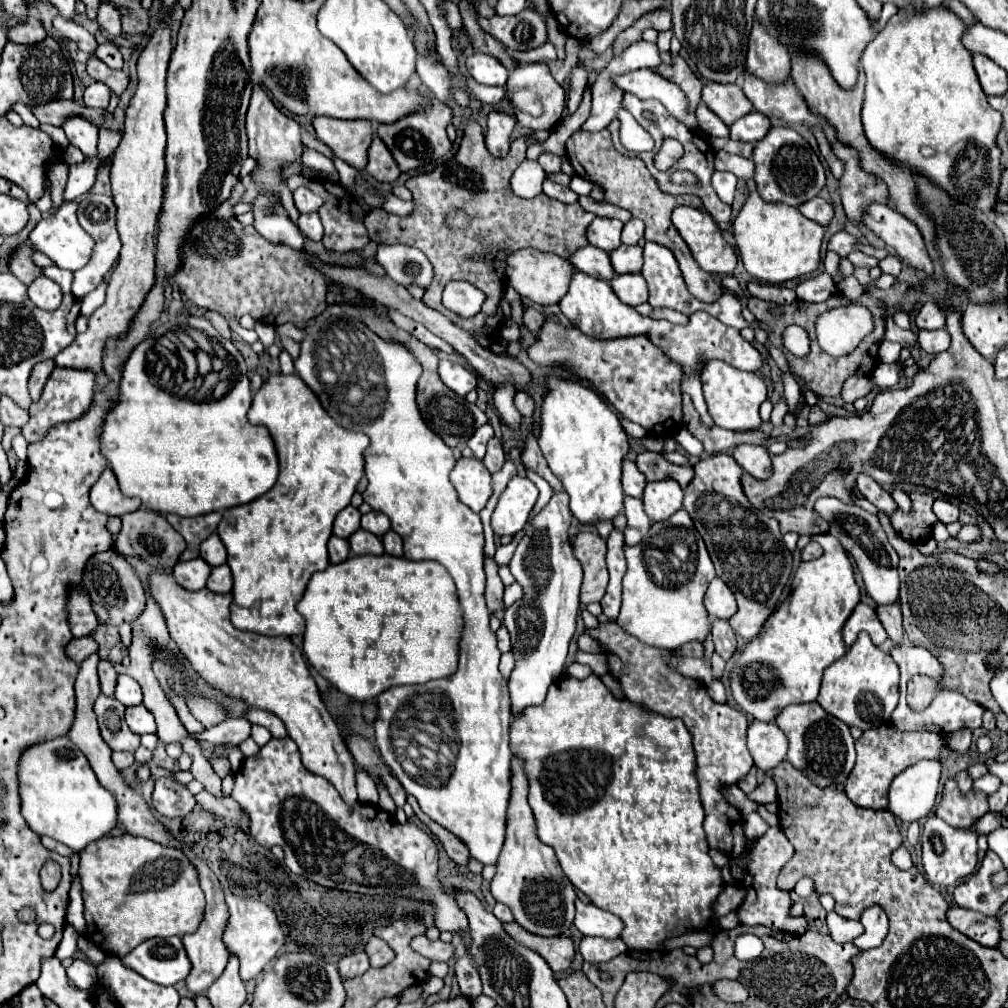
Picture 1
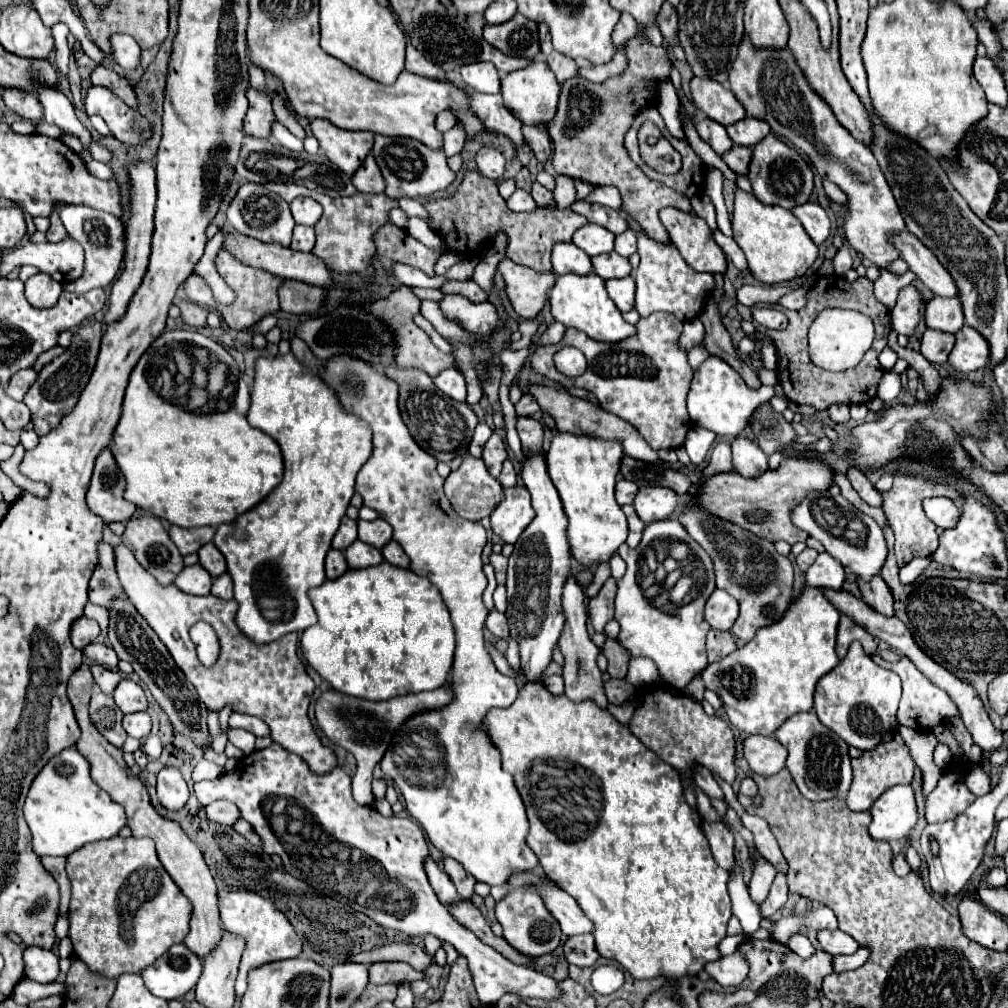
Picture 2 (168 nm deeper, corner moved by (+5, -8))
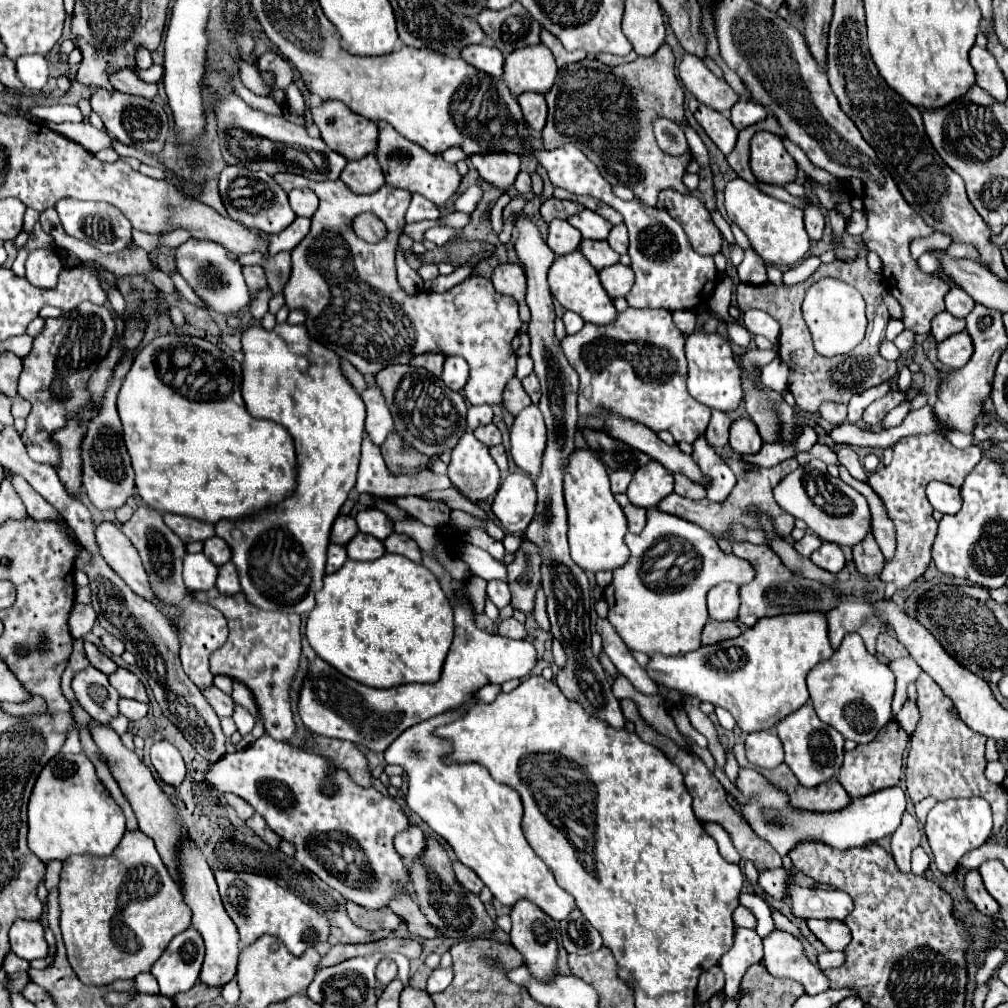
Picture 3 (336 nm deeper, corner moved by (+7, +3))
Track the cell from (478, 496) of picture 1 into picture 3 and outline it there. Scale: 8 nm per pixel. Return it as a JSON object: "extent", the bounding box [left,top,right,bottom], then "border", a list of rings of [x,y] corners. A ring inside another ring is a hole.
{"extent":[449,433,499,503],"border":[[[465,433],[451,451],[449,479],[467,495],[467,499],[479,503],[499,489],[499,469],[489,455],[489,449],[475,439],[473,433]]]}

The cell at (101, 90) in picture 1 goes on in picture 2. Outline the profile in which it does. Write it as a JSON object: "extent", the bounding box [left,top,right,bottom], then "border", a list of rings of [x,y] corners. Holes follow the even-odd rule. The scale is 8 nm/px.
{"extent":[85,86,151,144],"border":[[[91,86],[85,96],[85,112],[99,114],[105,124],[111,128],[111,134],[125,144],[141,144],[151,136],[147,120],[125,106],[117,96],[111,94],[105,86]]]}

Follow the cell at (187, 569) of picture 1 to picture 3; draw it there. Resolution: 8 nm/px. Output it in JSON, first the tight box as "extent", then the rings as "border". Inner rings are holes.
{"extent":[183,555,217,591],"border":[[[187,555],[183,559],[183,579],[189,591],[209,591],[217,581],[217,567],[203,555]]]}

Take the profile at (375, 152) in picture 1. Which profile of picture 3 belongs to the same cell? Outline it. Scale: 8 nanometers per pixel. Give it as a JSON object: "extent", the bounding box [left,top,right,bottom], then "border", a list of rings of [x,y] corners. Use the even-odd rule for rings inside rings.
{"extent":[339,155,383,193],"border":[[[365,155],[359,161],[349,161],[339,177],[353,193],[375,193],[383,183],[383,171],[375,155]]]}

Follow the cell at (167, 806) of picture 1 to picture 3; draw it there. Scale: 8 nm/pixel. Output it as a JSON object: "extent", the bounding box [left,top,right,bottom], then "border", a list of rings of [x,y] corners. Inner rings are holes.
{"extent":[151,741,185,785],"border":[[[157,741],[151,747],[151,763],[161,779],[169,785],[179,785],[185,779],[185,763],[181,753],[169,741]]]}

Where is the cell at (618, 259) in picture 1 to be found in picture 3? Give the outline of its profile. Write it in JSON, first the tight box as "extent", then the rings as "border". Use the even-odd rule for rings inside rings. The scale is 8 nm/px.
{"extent":[579,239,619,271],"border":[[[583,239],[579,245],[579,251],[585,255],[585,259],[599,271],[603,267],[615,265],[619,261],[619,255],[615,251],[611,251],[607,241],[591,241],[591,239]]]}

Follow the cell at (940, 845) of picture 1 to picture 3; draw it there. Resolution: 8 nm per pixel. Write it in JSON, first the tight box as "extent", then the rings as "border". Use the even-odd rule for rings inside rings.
{"extent":[925,797,993,873],"border":[[[971,797],[971,799],[947,799],[937,803],[929,815],[925,833],[929,839],[929,845],[933,849],[935,865],[941,873],[951,873],[957,869],[957,861],[971,849],[981,847],[989,835],[991,835],[993,819],[991,819],[991,807],[985,799]]]}

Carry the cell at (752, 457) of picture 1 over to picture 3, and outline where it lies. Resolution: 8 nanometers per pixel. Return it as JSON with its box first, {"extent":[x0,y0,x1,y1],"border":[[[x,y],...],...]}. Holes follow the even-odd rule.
{"extent":[729,419,763,453],"border":[[[737,419],[731,425],[731,439],[729,445],[739,453],[757,453],[763,445],[763,439],[755,427],[755,423],[751,423],[751,419]]]}

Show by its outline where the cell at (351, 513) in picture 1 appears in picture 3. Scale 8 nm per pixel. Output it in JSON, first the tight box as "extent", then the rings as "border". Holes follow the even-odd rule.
{"extent":[331,515,357,545],"border":[[[339,515],[331,529],[331,543],[347,545],[357,535],[357,523],[349,515]]]}

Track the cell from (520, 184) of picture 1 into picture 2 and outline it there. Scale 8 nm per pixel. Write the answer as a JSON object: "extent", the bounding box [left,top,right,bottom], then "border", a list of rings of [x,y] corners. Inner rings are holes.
{"extent":[507,188,537,212],"border":[[[517,188],[517,190],[507,198],[507,206],[509,206],[509,210],[513,210],[513,212],[529,212],[529,210],[535,210],[535,208],[537,208],[531,192],[525,190],[525,188]]]}

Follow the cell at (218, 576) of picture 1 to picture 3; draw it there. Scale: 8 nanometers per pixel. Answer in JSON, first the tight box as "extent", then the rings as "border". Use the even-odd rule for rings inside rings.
{"extent":[217,563,241,595],"border":[[[225,563],[225,565],[219,569],[217,589],[219,589],[223,595],[235,595],[235,593],[241,591],[239,577],[237,577],[237,567],[235,567],[233,563]]]}

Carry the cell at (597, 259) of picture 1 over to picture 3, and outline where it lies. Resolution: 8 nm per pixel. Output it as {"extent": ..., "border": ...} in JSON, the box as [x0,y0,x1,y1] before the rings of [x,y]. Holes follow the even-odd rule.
{"extent":[549,219,583,255],"border":[[[555,219],[555,221],[549,223],[549,247],[557,255],[565,255],[565,253],[577,251],[581,239],[583,239],[581,233],[575,227],[571,227],[567,221]]]}

